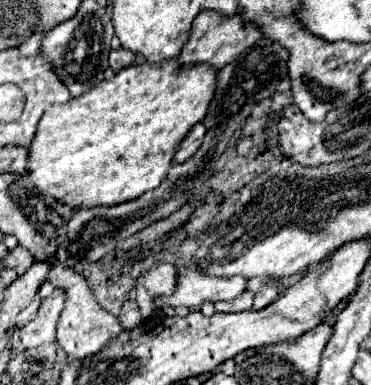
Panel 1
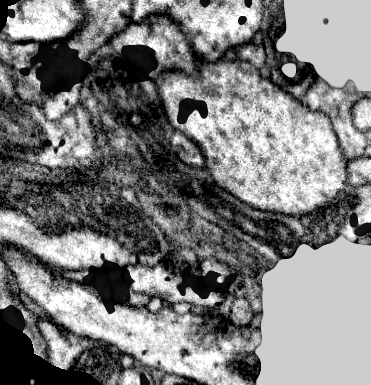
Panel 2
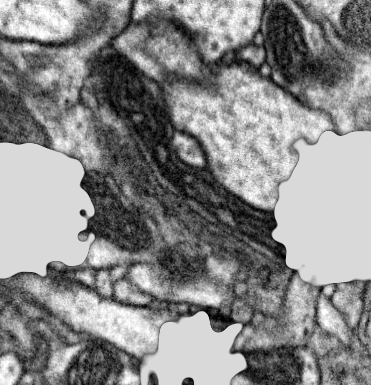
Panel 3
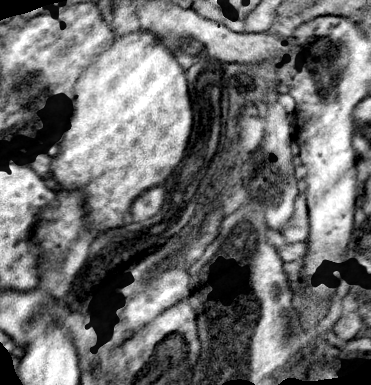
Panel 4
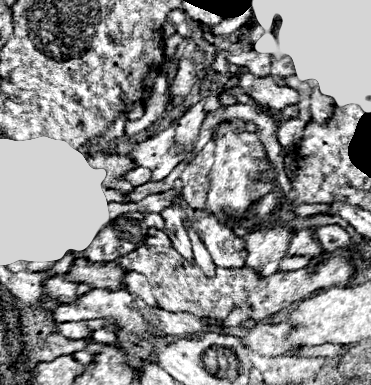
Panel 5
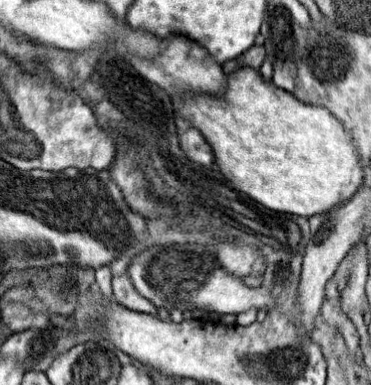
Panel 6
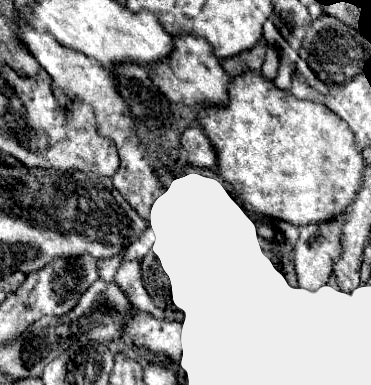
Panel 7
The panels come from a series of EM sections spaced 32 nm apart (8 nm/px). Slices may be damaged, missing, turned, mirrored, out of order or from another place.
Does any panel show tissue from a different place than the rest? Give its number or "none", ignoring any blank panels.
5

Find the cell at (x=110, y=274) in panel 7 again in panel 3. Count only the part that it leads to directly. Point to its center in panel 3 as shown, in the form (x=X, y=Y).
(x=104, y=285)

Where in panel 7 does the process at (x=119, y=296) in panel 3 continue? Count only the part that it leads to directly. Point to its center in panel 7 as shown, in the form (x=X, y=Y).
(x=128, y=277)

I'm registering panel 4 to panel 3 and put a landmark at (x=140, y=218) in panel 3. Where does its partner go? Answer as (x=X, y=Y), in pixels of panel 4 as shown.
(x=224, y=232)

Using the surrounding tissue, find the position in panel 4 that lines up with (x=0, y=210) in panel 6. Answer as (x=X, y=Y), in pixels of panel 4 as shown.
(x=254, y=367)

